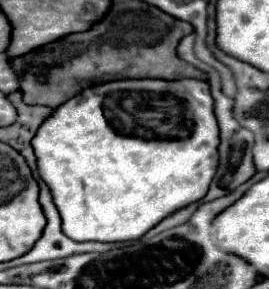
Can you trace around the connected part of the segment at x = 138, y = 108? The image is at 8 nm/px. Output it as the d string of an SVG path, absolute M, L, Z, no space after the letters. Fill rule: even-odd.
M122 79L122 81L108 81L100 85L86 87L68 103L60 105L36 131L32 139L38 175L48 185L52 201L62 217L62 229L72 241L132 241L140 239L146 231L158 225L168 213L180 209L180 205L188 205L198 201L208 191L208 185L216 173L218 161L218 123L214 117L214 101L210 97L210 87L206 81L198 79L180 79L180 81L162 81L162 79Z

